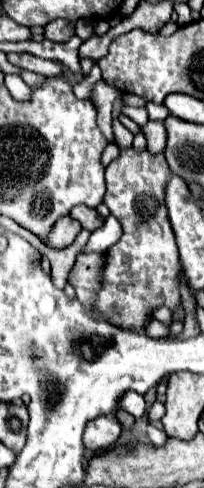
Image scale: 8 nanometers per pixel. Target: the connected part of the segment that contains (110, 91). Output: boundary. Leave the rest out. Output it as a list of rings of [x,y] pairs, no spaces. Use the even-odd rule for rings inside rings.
[[[100,80],[94,90],[92,90],[92,102],[98,110],[98,126],[100,126],[100,132],[104,134],[104,138],[108,142],[114,140],[114,134],[112,134],[112,116],[110,116],[110,110],[112,110],[112,102],[116,98],[120,98],[122,92],[110,84],[106,84],[104,80]]]

